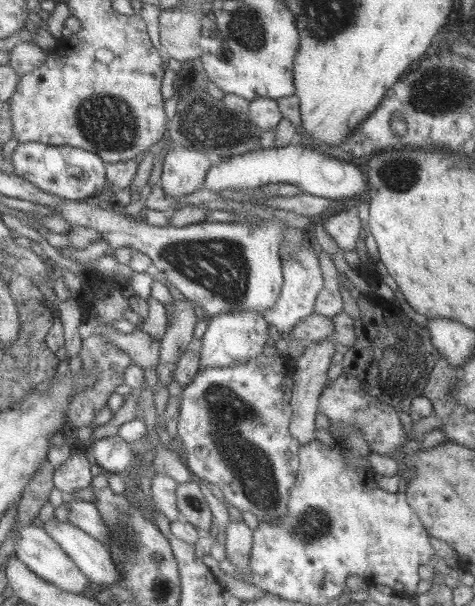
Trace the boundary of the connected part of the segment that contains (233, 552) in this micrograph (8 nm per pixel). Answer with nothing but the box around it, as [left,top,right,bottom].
[225,520,253,575]

